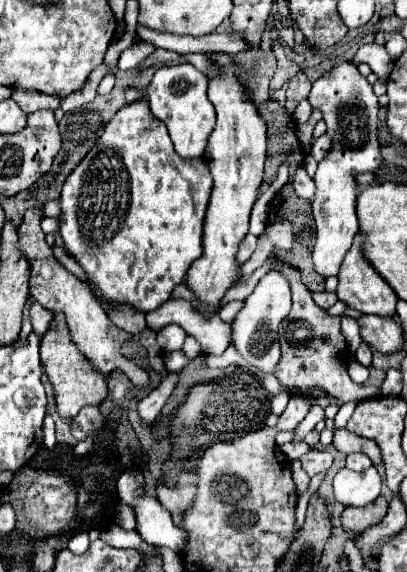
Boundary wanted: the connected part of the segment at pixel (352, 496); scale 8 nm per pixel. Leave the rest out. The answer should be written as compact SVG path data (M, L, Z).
M375 467L355 473L351 469L341 469L333 479L335 497L345 507L363 507L373 503L381 495L381 477Z

